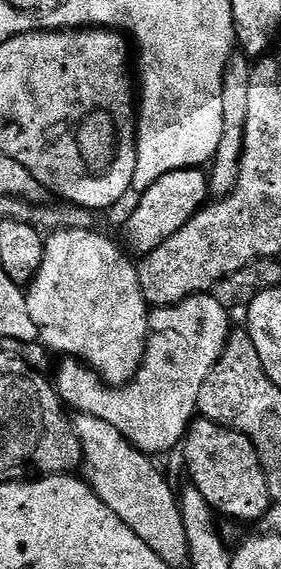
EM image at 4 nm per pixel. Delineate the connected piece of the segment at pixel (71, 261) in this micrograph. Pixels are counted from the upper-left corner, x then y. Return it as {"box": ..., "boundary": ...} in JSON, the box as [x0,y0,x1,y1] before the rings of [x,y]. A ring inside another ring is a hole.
{"box":[27,227,150,384],"boundary":[[[91,227],[61,228],[47,237],[42,266],[27,289],[30,316],[40,331],[40,340],[65,357],[75,358],[96,369],[109,384],[129,384],[148,349],[150,305],[140,285],[140,270],[133,257],[108,236],[91,232]]]}

